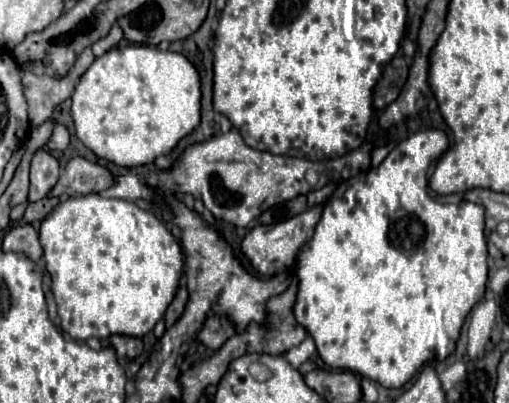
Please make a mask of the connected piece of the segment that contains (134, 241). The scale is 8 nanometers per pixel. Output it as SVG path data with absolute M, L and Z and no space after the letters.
M96 193L62 201L40 227L46 269L52 275L52 291L62 319L62 329L76 341L110 335L144 337L164 317L172 303L184 269L184 255L172 231L152 211L124 199L102 199Z

